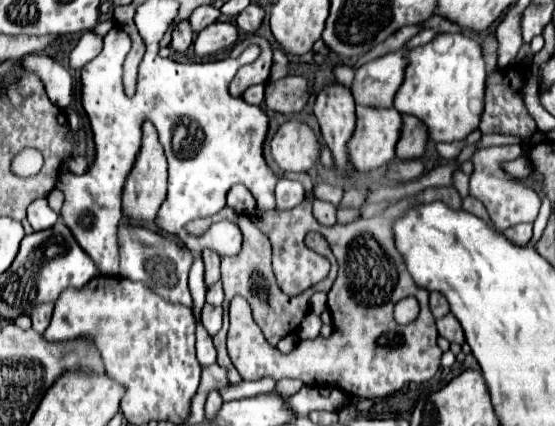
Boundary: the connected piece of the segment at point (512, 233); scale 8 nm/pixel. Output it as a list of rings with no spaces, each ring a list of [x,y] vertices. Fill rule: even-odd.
[[[517,224],[513,228],[507,228],[503,234],[517,246],[527,246],[533,236],[533,224]]]

